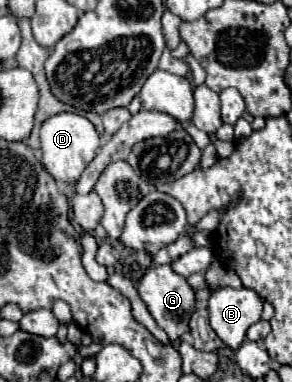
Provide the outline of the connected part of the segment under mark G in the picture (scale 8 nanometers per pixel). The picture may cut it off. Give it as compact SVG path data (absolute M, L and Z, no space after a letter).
M153 265L147 269L143 279L139 281L139 297L147 305L149 313L153 315L155 323L169 335L171 341L179 339L181 335L189 333L189 319L197 309L195 289L187 283L187 279L171 269L171 265Z

